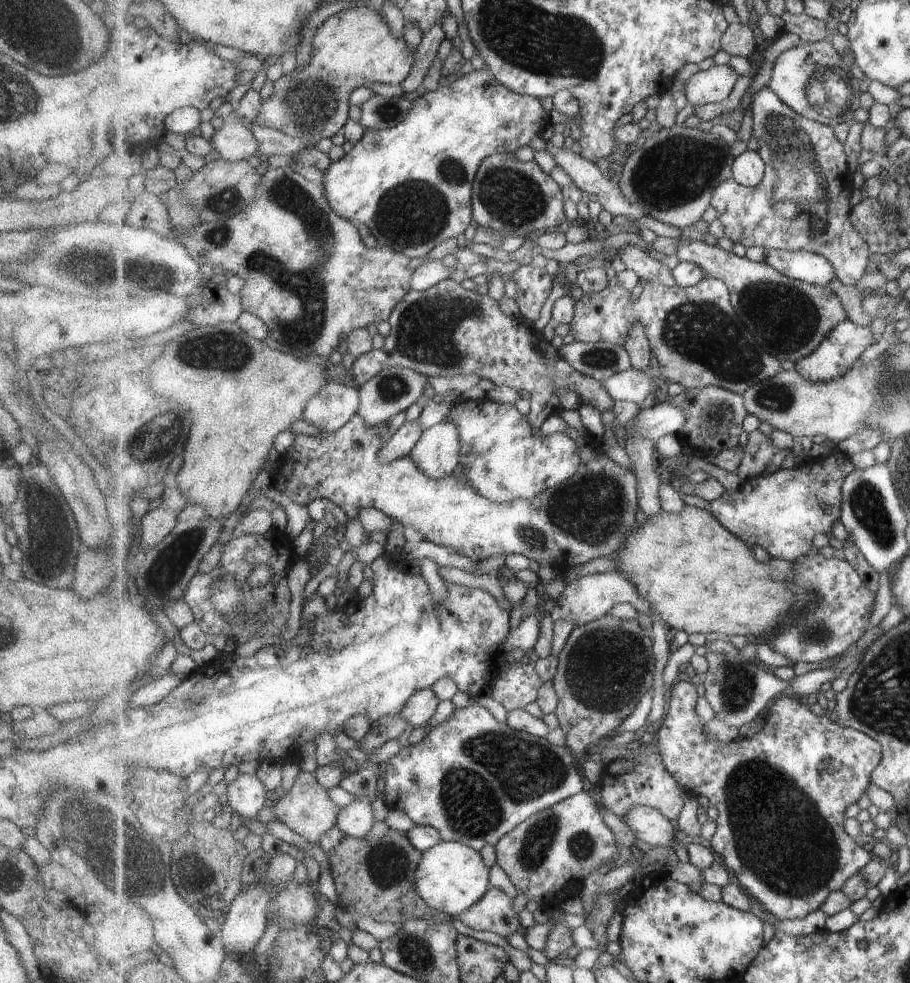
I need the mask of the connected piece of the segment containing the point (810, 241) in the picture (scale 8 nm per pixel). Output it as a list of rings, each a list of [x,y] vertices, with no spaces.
[[[766,87],[756,96],[752,133],[757,136],[762,156],[768,164],[765,179],[757,187],[747,187],[733,178],[720,183],[713,198],[713,206],[727,228],[727,236],[747,248],[763,246],[767,250],[808,251],[828,257],[837,268],[837,276],[853,287],[866,276],[872,249],[852,220],[850,194],[859,186],[858,175],[851,171],[845,143],[838,140],[834,127],[809,119],[786,104],[774,89]]]

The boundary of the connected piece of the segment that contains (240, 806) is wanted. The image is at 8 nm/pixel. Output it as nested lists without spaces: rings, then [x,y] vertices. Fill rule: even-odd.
[[[235,775],[228,785],[228,800],[241,818],[256,818],[269,804],[269,788],[256,775]]]

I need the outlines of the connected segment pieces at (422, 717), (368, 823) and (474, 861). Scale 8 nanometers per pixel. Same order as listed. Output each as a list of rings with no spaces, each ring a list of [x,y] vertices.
[[[432,689],[417,692],[399,714],[415,727],[426,726],[438,712],[442,700]]]
[[[358,799],[342,808],[337,826],[351,837],[368,837],[376,826],[376,812],[371,799]]]
[[[444,840],[437,847],[424,853],[418,874],[418,891],[432,908],[452,917],[461,915],[481,902],[492,888],[490,867],[481,851],[458,841]]]

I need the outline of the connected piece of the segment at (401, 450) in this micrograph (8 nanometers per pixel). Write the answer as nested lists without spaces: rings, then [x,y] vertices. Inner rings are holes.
[[[418,420],[407,422],[381,450],[381,461],[383,463],[393,463],[398,459],[410,457],[411,452],[420,442],[424,431]]]

